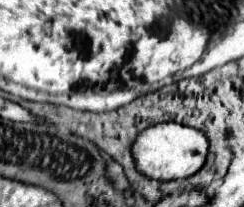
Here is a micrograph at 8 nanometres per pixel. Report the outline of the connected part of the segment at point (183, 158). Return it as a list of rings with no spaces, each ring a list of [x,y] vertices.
[[[163,122],[163,124],[155,124],[141,130],[141,134],[137,134],[131,146],[135,168],[143,176],[151,180],[159,180],[159,182],[181,180],[181,178],[189,178],[197,174],[207,160],[207,150],[209,150],[209,138],[205,136],[205,132],[185,124],[177,124],[177,122],[167,122],[167,124]]]

